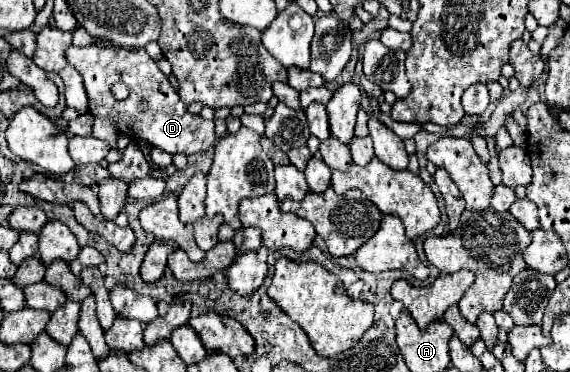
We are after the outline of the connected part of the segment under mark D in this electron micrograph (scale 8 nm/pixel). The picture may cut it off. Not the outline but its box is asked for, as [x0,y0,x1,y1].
[67,46,215,154]

